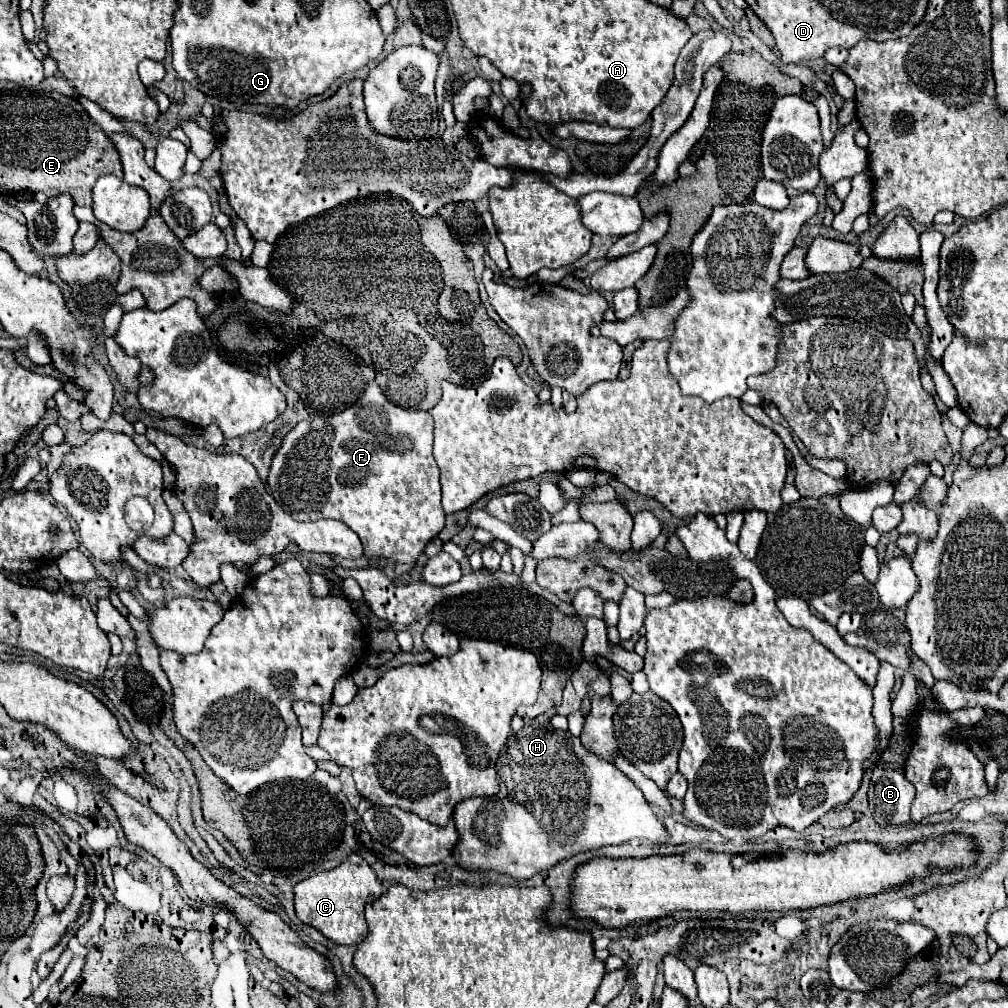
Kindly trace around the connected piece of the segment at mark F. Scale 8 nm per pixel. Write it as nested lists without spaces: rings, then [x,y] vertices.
[[[372,380],[356,404],[332,416],[312,416],[298,422],[274,454],[268,488],[278,506],[296,520],[332,518],[344,522],[358,534],[366,558],[390,558],[414,564],[424,546],[444,528],[440,504],[440,472],[432,456],[432,416],[430,412],[406,410],[392,404]]]

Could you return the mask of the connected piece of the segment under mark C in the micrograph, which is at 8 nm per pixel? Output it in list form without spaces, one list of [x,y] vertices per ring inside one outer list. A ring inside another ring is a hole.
[[[352,854],[346,862],[330,872],[310,876],[294,886],[294,908],[296,916],[320,930],[328,940],[346,946],[358,946],[368,936],[368,926],[364,920],[364,906],[378,900],[382,894],[382,882],[376,878],[374,870],[358,854]]]

